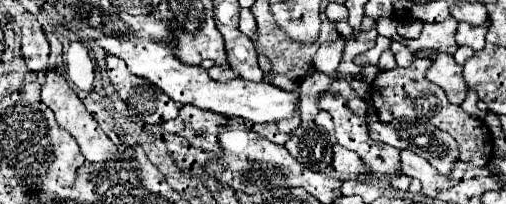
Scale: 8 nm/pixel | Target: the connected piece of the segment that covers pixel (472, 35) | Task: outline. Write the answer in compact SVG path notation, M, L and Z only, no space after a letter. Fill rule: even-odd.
M459 23L457 33L455 33L455 41L459 47L471 47L473 51L479 51L485 47L485 33L487 33L487 25L481 27L473 27L467 23Z

